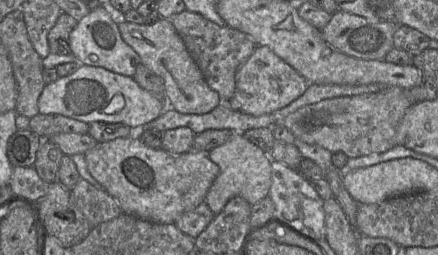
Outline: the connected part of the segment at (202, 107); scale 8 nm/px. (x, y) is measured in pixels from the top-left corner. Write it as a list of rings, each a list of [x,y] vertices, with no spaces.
[[[170,19],[144,25],[125,21],[118,24],[118,30],[124,42],[139,55],[141,63],[162,78],[167,107],[183,114],[206,114],[222,104],[219,94],[208,86]]]

